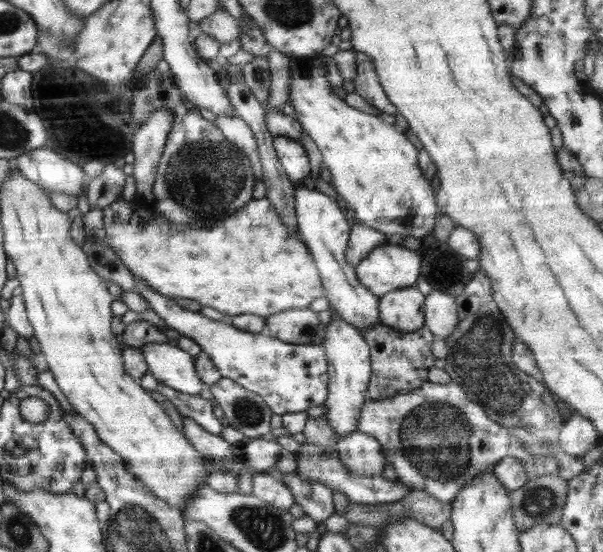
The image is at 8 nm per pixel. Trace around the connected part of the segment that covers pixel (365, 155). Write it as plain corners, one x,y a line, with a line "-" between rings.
318,57
291,58
290,61
292,82
289,100
296,111
295,118
301,124
303,131
312,137
320,149
322,160
332,174
331,185
344,198
346,208
354,212
357,222
362,222
378,232
384,232
387,236
400,234
422,241
432,234
436,216
440,213
436,205
437,193
430,185
430,181
424,177
419,166
419,152
410,142
407,134
395,128
390,120
365,114
347,106
345,100
332,90

